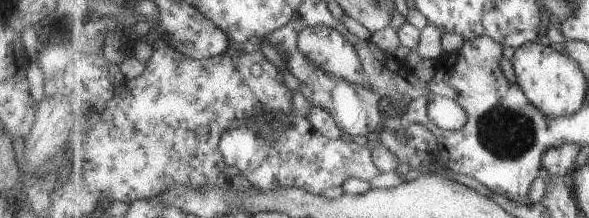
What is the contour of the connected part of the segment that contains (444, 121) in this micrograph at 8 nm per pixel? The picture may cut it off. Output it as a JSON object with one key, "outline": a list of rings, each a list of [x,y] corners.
{"outline":[[[431,95],[428,102],[428,119],[438,128],[458,130],[468,123],[468,115],[458,101],[447,96]]]}

